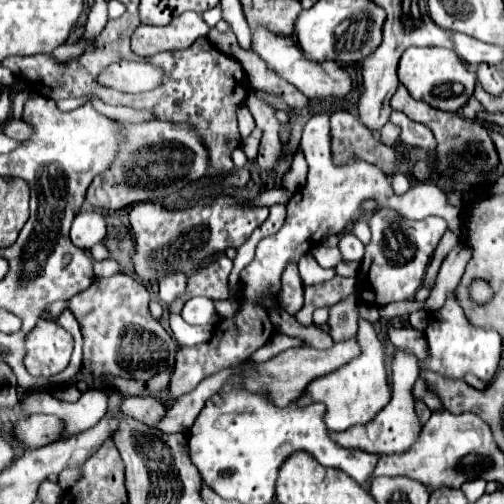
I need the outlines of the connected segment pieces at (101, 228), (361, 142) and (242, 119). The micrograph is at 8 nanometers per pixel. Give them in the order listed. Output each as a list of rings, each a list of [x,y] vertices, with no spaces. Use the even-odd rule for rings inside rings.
[[[82,210],[76,214],[70,230],[70,238],[78,248],[90,250],[94,244],[102,242],[104,234],[106,234],[106,220],[100,212]]]
[[[334,112],[330,116],[332,124],[332,140],[334,140],[334,158],[338,162],[346,162],[354,156],[364,158],[366,162],[380,166],[384,172],[392,170],[392,148],[378,142],[378,138],[360,126],[354,114],[350,112]]]
[[[240,106],[240,110],[238,110],[238,126],[240,126],[242,138],[246,138],[254,130],[254,118],[246,106]]]

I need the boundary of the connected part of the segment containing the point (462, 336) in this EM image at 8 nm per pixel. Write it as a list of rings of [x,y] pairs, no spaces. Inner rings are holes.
[[[448,298],[438,312],[428,314],[428,328],[424,330],[424,338],[428,342],[428,370],[458,380],[470,372],[486,384],[494,378],[502,356],[500,334],[496,330],[484,330],[468,324],[464,310],[454,298]]]

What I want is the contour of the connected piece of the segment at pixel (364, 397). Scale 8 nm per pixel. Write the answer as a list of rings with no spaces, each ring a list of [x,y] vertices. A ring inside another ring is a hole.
[[[360,318],[358,320],[358,340],[362,346],[362,354],[348,362],[346,366],[334,370],[328,376],[316,378],[314,382],[308,384],[304,396],[298,400],[298,406],[306,406],[310,402],[322,402],[326,404],[326,414],[324,422],[332,432],[344,432],[354,424],[366,424],[370,422],[392,398],[392,386],[388,382],[386,374],[386,354],[384,346],[378,340],[374,326]]]

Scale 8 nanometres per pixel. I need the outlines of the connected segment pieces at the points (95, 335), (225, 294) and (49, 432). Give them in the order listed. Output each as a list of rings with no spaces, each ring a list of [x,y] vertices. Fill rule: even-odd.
[[[128,274],[96,278],[88,290],[76,294],[68,302],[68,308],[82,326],[84,372],[90,372],[94,376],[108,372],[120,378],[150,380],[154,374],[174,366],[180,346],[164,330],[164,326],[156,318],[152,318],[148,302],[150,294],[144,284],[140,284]],[[128,332],[134,332],[134,336],[138,338],[128,338]]]
[[[224,254],[212,260],[204,270],[196,270],[196,274],[188,278],[186,292],[168,306],[168,312],[180,314],[184,302],[188,302],[188,298],[194,298],[194,296],[208,296],[212,300],[228,300],[230,298],[230,288],[228,288],[230,270],[232,270],[232,260],[226,258]]]
[[[32,414],[18,420],[14,432],[26,446],[38,448],[56,442],[64,432],[64,422],[60,418],[54,418],[54,414]]]

